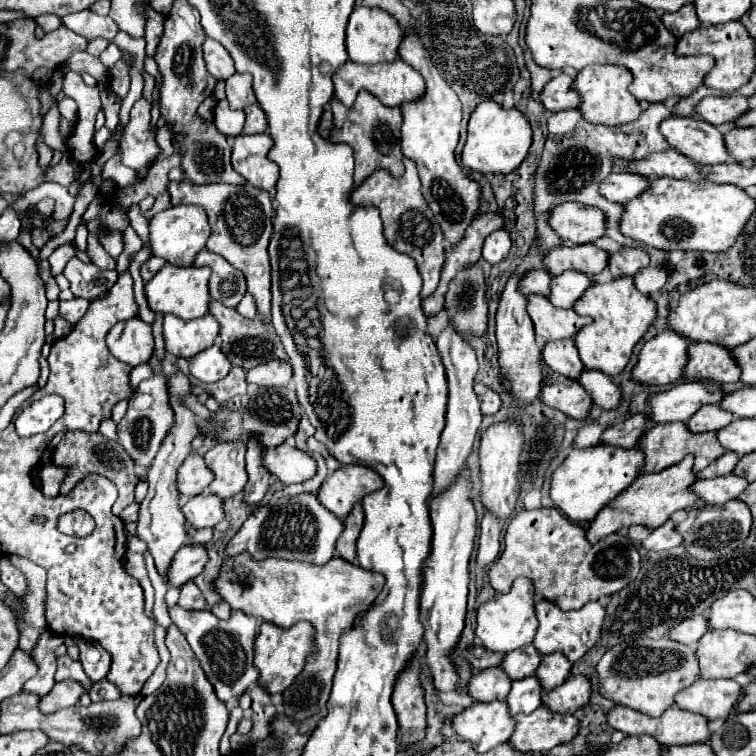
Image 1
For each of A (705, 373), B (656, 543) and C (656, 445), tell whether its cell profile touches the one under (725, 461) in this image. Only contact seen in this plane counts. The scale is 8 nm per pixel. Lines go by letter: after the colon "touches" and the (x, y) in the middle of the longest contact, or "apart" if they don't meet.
A: apart
B: apart
C: touches (712, 462)

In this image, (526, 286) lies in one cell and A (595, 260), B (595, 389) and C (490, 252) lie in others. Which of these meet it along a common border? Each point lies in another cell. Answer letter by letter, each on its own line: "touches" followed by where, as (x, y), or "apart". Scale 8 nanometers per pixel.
A: touches (546, 270)
B: apart
C: apart

